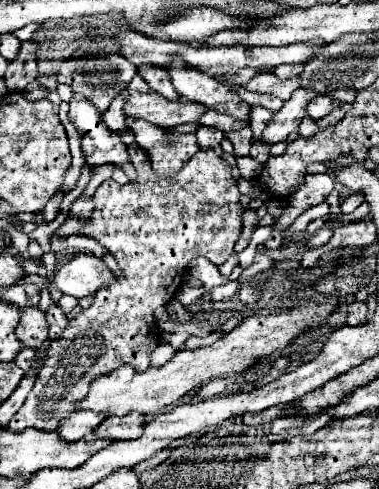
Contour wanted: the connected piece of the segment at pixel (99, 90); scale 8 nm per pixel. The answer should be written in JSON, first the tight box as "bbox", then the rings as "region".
{"bbox":[57,54,137,112],"region":[[[111,54],[111,56],[93,56],[93,58],[77,58],[77,60],[63,60],[61,62],[61,72],[57,80],[61,84],[71,86],[73,92],[85,96],[89,102],[93,102],[99,112],[105,112],[109,102],[127,88],[131,78],[137,74],[137,66],[127,62],[123,56]]]}

